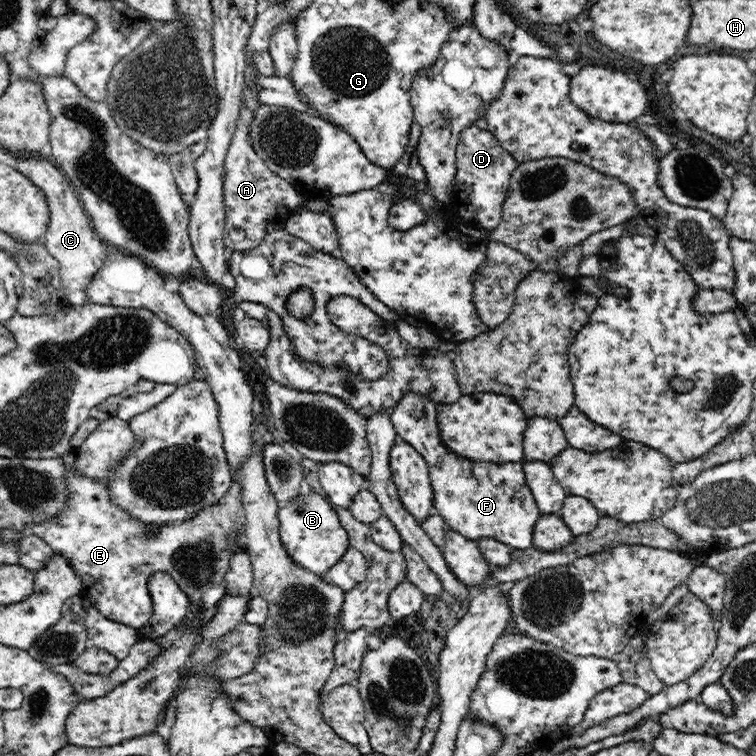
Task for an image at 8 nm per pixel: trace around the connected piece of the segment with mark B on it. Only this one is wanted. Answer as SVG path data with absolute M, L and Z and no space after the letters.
M308 492L308 494L298 493L291 500L282 501L279 506L277 517L281 540L289 550L290 557L293 557L294 562L302 568L323 576L349 551L349 533L341 524L340 516L336 516L332 501L328 502L324 496L316 492Z

